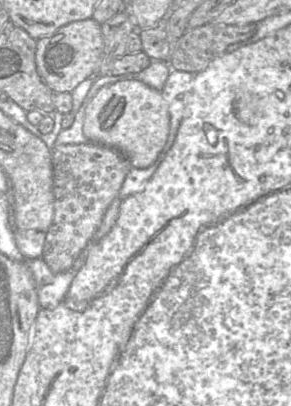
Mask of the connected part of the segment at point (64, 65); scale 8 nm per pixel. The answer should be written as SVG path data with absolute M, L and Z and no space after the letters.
M92 18L72 22L37 40L37 71L52 91L71 93L81 82L96 75L103 50L101 24Z

